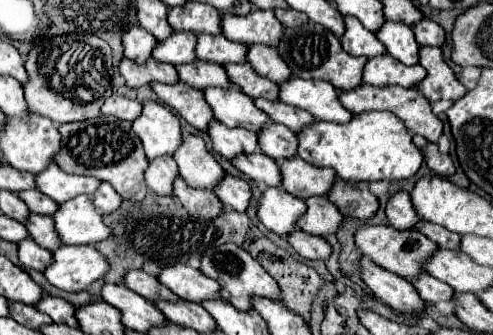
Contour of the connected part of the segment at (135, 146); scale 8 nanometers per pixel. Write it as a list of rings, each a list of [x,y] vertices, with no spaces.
[[[98,116],[84,122],[68,122],[64,126],[58,126],[58,132],[62,136],[60,138],[62,148],[52,160],[64,172],[106,180],[124,200],[132,200],[132,202],[144,200],[146,196],[144,170],[146,170],[148,158],[130,122],[114,118],[114,116]]]

